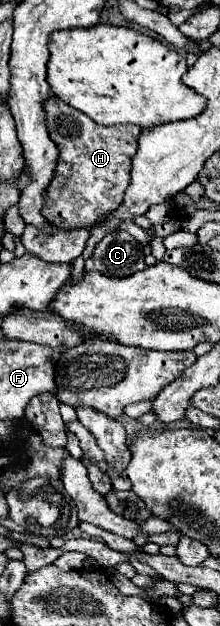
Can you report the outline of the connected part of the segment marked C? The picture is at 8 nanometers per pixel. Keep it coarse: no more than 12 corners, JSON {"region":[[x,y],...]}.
{"region":[[125,230],[107,234],[85,272],[125,278],[145,270],[139,242]]}

